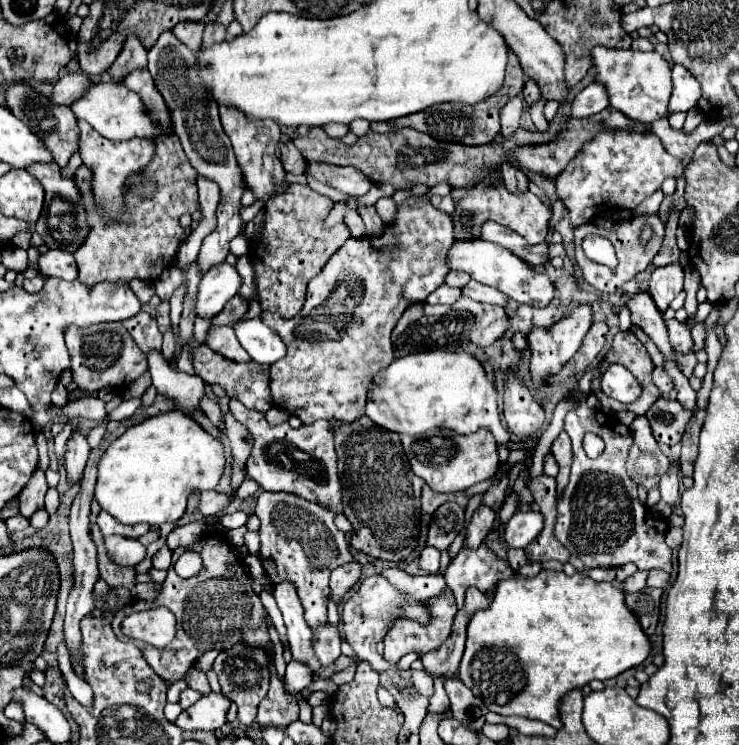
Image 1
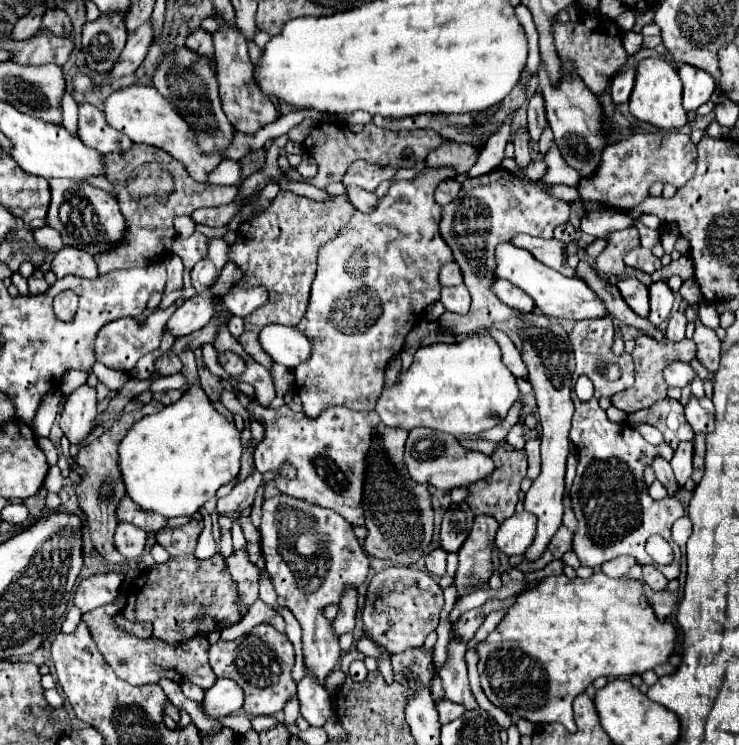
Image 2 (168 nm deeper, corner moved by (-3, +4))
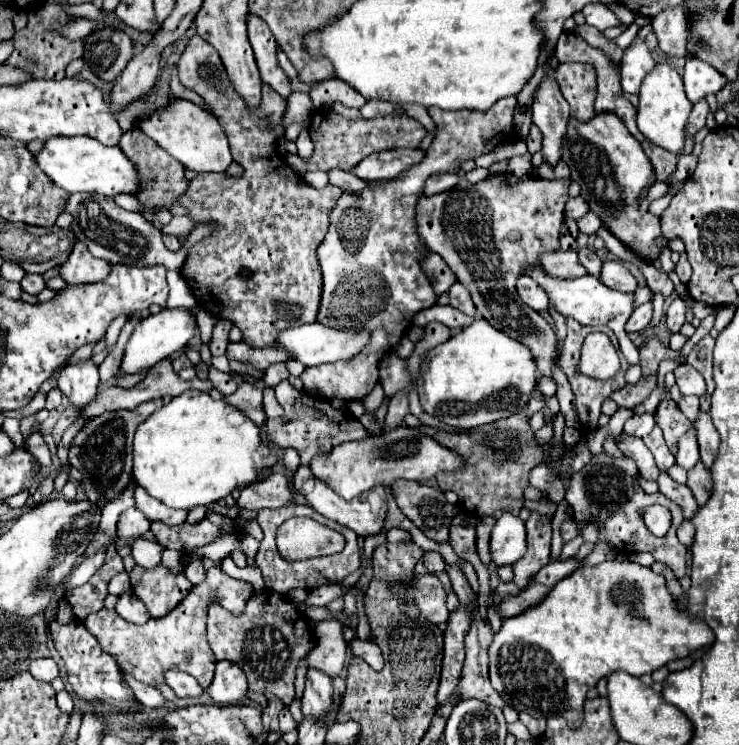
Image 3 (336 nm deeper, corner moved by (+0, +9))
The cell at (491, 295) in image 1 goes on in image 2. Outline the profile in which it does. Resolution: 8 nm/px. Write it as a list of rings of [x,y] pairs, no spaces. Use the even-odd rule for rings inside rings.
[[[493,279],[491,289],[495,291],[495,295],[497,295],[503,303],[507,303],[507,305],[513,307],[513,309],[519,309],[519,311],[529,313],[529,311],[533,311],[533,307],[535,307],[535,303],[531,301],[529,295],[525,295],[521,289],[517,289],[515,285],[507,283],[505,279]]]

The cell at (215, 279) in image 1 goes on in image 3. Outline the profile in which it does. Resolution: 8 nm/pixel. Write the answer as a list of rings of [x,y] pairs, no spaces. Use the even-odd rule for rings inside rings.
[[[188,308],[160,310],[158,314],[148,314],[146,318],[142,318],[140,324],[136,324],[136,328],[124,348],[124,356],[120,360],[118,374],[136,374],[144,368],[152,368],[156,362],[182,350],[188,344],[188,340],[192,338],[194,330],[196,330],[196,320],[192,318]]]

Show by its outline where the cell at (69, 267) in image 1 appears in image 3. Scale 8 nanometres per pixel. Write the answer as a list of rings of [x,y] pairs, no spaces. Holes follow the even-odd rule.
[[[76,242],[66,264],[60,268],[60,276],[68,284],[92,284],[104,280],[110,270],[110,262],[94,258],[84,246],[84,242]]]

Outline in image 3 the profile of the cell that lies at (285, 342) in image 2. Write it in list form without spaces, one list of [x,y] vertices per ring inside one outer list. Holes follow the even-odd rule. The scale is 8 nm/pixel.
[[[314,322],[280,332],[276,342],[282,344],[292,356],[296,356],[296,360],[304,362],[306,366],[318,366],[336,360],[352,360],[352,356],[360,354],[360,350],[370,342],[370,330],[336,330]]]

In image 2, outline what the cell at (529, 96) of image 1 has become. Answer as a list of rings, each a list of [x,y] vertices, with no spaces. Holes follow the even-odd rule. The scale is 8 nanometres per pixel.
[[[537,91],[531,99],[529,99],[529,105],[527,105],[527,121],[529,121],[529,135],[533,141],[539,139],[543,127],[547,125],[547,119],[545,119],[545,103],[543,103],[543,97],[541,93]]]

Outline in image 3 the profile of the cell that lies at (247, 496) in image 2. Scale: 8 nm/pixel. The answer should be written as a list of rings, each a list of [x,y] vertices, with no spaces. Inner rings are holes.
[[[272,474],[268,480],[244,488],[238,498],[238,506],[244,510],[260,510],[270,508],[276,510],[280,506],[288,506],[294,502],[294,490],[290,488],[290,478],[286,474]]]

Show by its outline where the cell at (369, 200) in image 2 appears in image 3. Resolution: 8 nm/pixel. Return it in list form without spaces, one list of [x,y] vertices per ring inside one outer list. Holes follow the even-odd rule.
[[[330,170],[328,172],[330,184],[338,186],[340,190],[350,190],[350,192],[358,192],[362,188],[366,188],[366,182],[362,178],[356,178],[354,172],[346,172],[346,170]]]

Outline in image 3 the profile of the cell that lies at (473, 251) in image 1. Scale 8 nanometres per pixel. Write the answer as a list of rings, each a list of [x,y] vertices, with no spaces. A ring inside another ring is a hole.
[[[532,266],[526,270],[526,274],[530,278],[534,278],[540,286],[544,286],[548,298],[550,298],[550,304],[562,314],[562,316],[572,316],[576,318],[580,324],[584,326],[608,326],[612,328],[612,332],[616,332],[618,336],[618,342],[620,342],[620,350],[624,354],[624,358],[628,360],[628,364],[638,364],[640,362],[640,354],[637,346],[634,346],[629,335],[624,330],[624,324],[626,320],[630,318],[632,310],[634,310],[634,294],[628,294],[628,292],[618,292],[618,290],[612,290],[608,286],[604,286],[596,276],[582,276],[582,278],[576,278],[576,280],[558,280],[558,278],[552,278],[548,276],[544,270],[540,270],[540,266]]]

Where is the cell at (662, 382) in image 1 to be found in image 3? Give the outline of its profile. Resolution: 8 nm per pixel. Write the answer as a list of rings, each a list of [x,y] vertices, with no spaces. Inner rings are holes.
[[[684,364],[684,366],[676,368],[674,374],[676,374],[676,384],[678,384],[678,388],[680,388],[682,394],[702,396],[706,392],[706,382],[704,382],[702,374],[696,368]]]

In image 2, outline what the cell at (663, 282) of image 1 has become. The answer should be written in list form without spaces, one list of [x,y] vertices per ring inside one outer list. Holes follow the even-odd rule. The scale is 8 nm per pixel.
[[[655,281],[649,287],[649,297],[651,297],[649,321],[653,325],[661,325],[671,315],[675,293],[671,291],[671,287],[665,281]]]

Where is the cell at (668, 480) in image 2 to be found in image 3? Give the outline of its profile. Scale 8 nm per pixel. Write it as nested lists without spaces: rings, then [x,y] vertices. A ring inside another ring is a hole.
[[[666,472],[660,474],[658,484],[660,484],[660,492],[662,492],[664,496],[668,496],[672,502],[676,502],[676,504],[682,508],[684,518],[686,518],[686,520],[692,520],[692,514],[696,514],[698,504],[696,504],[696,500],[694,500],[690,488],[684,486],[684,484],[674,482]]]

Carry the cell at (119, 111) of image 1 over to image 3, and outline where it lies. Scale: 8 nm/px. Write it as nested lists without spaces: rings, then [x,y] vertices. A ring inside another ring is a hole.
[[[188,100],[170,102],[162,112],[142,120],[140,130],[154,138],[168,154],[172,154],[178,162],[194,172],[226,172],[232,164],[232,154],[220,122],[210,112]]]

